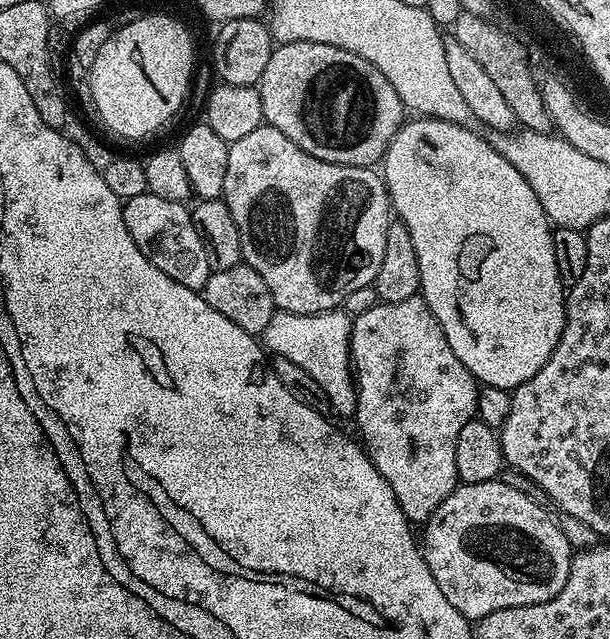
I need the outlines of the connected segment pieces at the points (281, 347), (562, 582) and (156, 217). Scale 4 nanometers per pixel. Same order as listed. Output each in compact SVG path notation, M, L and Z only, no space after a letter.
M343 310L294 314L273 312L270 326L262 334L262 344L272 356L290 358L302 366L318 386L324 388L329 405L342 415L351 417L356 410L356 378L352 366L352 322L353 317Z
M500 478L477 484L457 483L456 489L423 525L422 555L426 566L430 566L430 574L434 574L434 582L438 582L442 594L446 594L458 614L475 622L486 618L486 614L494 614L494 610L541 604L566 586L574 550L570 542L566 542L566 534L558 530L550 512L548 516L548 510L545 505L536 504L526 494L514 490L514 486L506 486Z
M152 192L138 194L138 198L123 201L126 230L134 238L134 246L162 270L174 282L182 282L190 290L200 292L208 281L208 255L204 249L204 239L192 221L192 213L184 204L158 198Z

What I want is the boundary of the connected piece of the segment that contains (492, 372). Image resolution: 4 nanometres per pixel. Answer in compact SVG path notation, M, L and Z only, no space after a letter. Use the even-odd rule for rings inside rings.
M433 116L405 119L404 123L400 125L398 134L394 134L394 138L384 155L382 161L382 179L388 185L388 199L391 207L394 209L395 215L403 220L404 225L410 230L410 238L414 242L414 254L418 254L418 274L420 275L419 295L423 296L424 301L430 306L434 318L438 318L438 326L442 326L442 334L446 334L446 342L450 342L450 350L454 350L454 354L458 354L458 362L462 362L462 366L466 366L466 370L470 370L470 374L481 385L489 388L506 388L511 390L522 386L522 382L534 378L534 374L538 374L538 370L542 370L542 366L546 366L546 362L550 358L554 346L558 346L558 338L562 338L562 330L564 329L566 286L558 278L558 262L554 262L554 242L552 241L553 225L550 223L547 214L542 210L542 202L538 202L538 194L534 194L534 190L530 190L530 182L526 182L526 178L522 178L522 174L518 174L518 170L514 170L514 166L510 166L510 162L506 162L506 158L502 158L502 154L498 154L487 139L483 140L478 133L471 132L470 129L471 127L463 124L455 124L449 120L436 120Z

